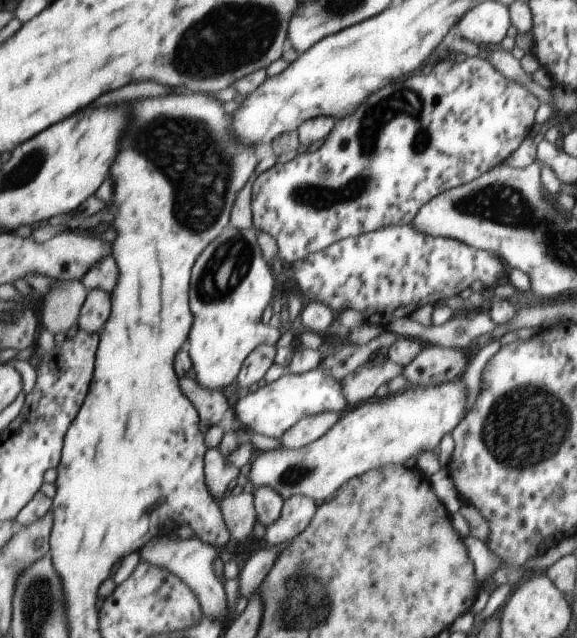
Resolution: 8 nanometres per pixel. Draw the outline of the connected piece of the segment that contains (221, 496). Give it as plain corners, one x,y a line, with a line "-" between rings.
209,449
206,459
206,481
208,492
221,503
227,498
228,487
232,485
237,470
226,463
228,458
220,449

